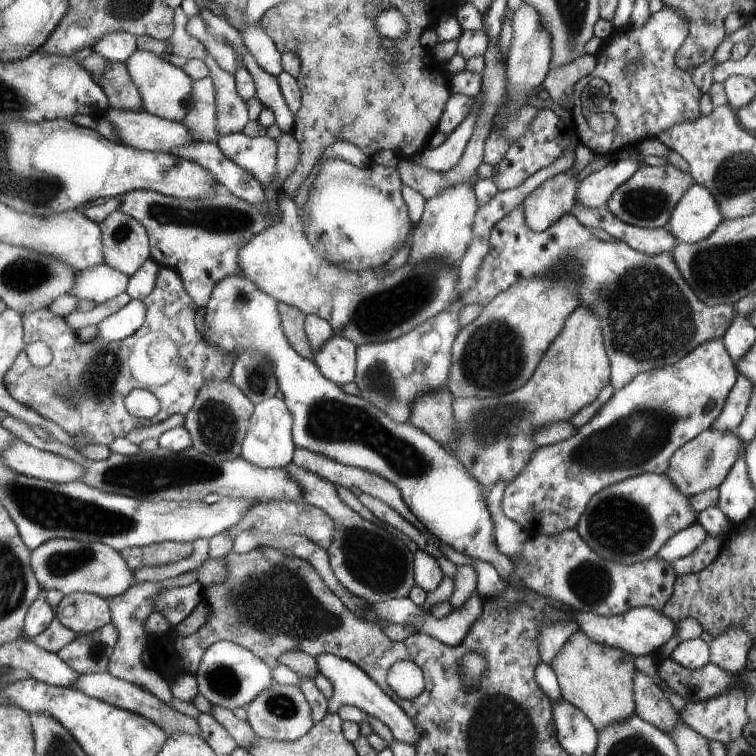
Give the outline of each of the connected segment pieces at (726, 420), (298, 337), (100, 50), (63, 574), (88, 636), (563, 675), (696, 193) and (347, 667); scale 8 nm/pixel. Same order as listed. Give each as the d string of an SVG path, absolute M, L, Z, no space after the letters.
M739 376L733 390L729 394L725 406L712 424L712 429L734 433L744 420L749 402L753 394L753 382L745 376Z
M286 303L278 304L281 313L281 323L290 346L298 351L304 358L312 359L313 352L307 334L304 330L306 315L299 309Z
M129 32L108 33L93 46L94 54L110 60L124 63L138 50L137 37Z
M52 539L39 546L33 554L33 567L47 592L58 589L65 595L80 591L92 593L107 600L124 594L136 584L134 570L114 547L77 539Z
M110 622L100 629L77 635L74 640L59 650L58 654L81 675L106 673L118 637L117 627Z
M578 630L563 644L549 665L556 673L561 696L581 709L598 731L636 713L633 678L638 670L632 655L625 650L594 642Z
M694 182L678 201L666 227L680 243L696 243L725 220L721 205L704 185Z
M322 653L316 655L314 658L317 662L319 672L330 680L333 686L333 695L328 699L326 712L336 713L338 708L344 706L344 704L355 706L371 717L386 724L392 731L396 741L415 747L417 746L417 725L413 722L413 719L411 719L409 715L406 714L406 711L402 710L402 707L397 702L394 702L393 699L390 698L390 695L386 694L381 686L378 686L378 683L374 682L374 679L371 679L361 667L352 661L340 658L338 655L332 653Z

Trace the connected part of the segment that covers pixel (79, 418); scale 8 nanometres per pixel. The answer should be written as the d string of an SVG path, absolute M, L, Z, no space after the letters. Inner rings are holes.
M160 266L153 291L142 297L141 301L146 307L143 325L134 334L118 342L98 337L84 342L65 318L56 314L50 307L25 314L26 344L38 340L48 342L54 350L55 359L50 366L39 367L32 364L27 349L24 349L5 378L12 396L32 410L38 410L42 416L57 422L61 433L72 436L72 441L76 444L108 446L114 438L125 437L132 429L162 422L172 415L185 415L193 408L197 394L208 381L230 380L235 354L212 345L198 332L194 323L197 303L185 289L184 279L177 270ZM134 389L148 389L154 393L161 402L160 412L149 419L132 416L125 407L124 399Z

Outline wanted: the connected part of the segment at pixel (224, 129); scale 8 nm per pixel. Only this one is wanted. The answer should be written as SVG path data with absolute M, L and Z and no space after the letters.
M208 53L203 60L210 69L215 86L216 128L219 136L242 133L249 124L249 105L236 91L234 75L222 70L216 59Z

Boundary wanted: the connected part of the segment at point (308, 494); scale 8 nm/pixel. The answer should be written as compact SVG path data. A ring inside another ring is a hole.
M291 462L286 466L302 487L308 505L320 507L335 524L332 544L326 549L330 566L340 582L357 597L368 603L408 597L415 585L413 552L398 533L364 520L338 497L333 482L308 472Z

